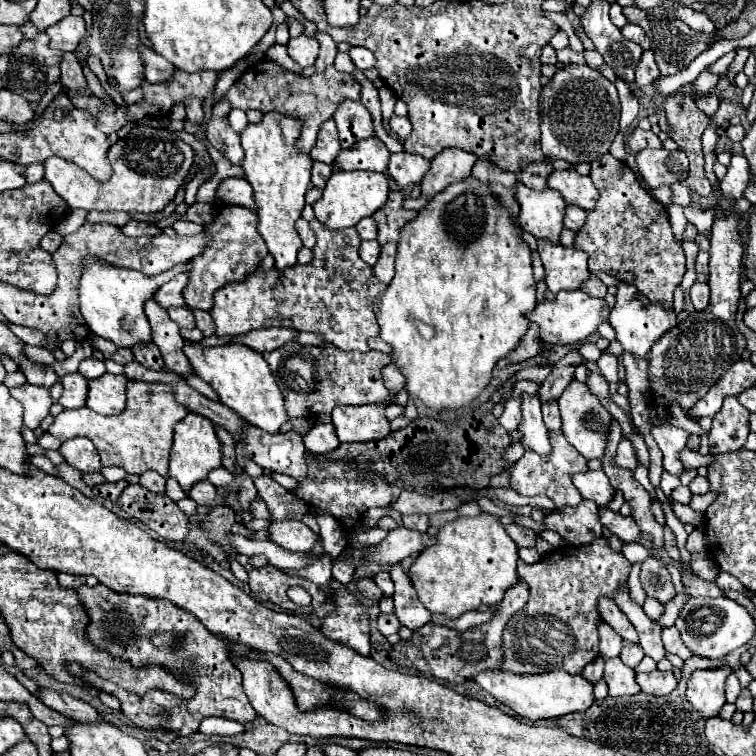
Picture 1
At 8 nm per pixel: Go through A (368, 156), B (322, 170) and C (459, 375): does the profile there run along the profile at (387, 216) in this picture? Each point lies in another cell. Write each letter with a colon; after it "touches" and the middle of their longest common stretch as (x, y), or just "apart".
A: apart
B: apart
C: touches (405, 225)

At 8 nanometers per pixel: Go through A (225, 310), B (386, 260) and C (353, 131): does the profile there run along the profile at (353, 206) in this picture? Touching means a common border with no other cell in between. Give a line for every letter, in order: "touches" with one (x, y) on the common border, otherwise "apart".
A: touches (332, 228)
B: apart
C: apart

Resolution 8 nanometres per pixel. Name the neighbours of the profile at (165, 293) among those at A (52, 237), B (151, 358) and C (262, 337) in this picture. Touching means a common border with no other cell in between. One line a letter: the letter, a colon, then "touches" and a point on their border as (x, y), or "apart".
A: apart
B: apart
C: apart

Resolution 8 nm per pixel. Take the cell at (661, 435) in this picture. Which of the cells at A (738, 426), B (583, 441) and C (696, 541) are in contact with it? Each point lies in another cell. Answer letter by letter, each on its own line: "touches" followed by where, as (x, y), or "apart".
A: apart
B: apart
C: apart

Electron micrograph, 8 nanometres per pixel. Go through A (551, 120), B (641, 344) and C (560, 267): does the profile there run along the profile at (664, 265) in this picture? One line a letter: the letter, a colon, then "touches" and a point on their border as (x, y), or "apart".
A: touches (599, 156)
B: touches (645, 295)
C: touches (587, 258)

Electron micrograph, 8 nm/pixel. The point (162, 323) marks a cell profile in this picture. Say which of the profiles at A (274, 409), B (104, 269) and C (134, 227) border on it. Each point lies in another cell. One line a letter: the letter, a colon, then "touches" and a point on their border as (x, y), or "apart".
A: touches (187, 357)
B: touches (147, 318)
C: apart

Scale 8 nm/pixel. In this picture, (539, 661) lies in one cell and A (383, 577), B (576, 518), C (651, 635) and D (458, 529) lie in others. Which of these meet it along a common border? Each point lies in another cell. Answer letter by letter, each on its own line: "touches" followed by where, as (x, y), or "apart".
A: apart
B: touches (584, 544)
C: touches (618, 590)
D: touches (516, 569)

